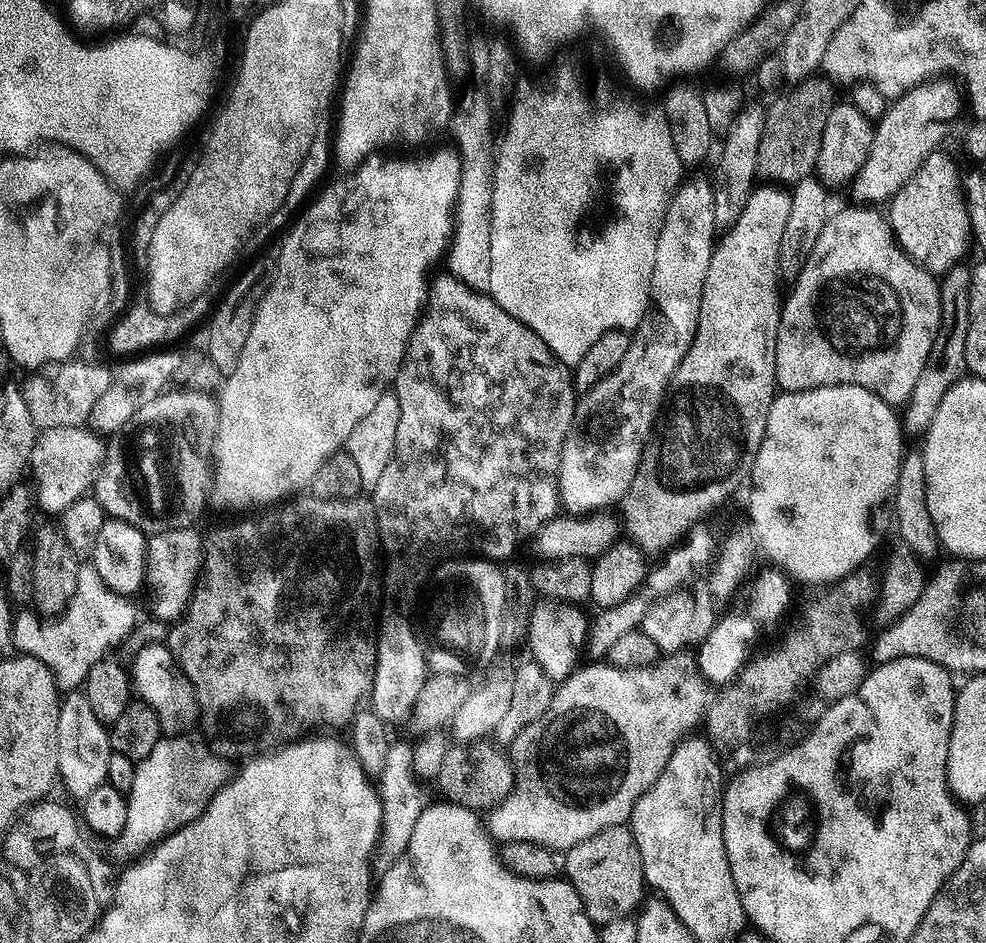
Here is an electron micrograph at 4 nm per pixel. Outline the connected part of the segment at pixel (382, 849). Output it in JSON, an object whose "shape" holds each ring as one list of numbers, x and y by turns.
{"shape":[[393,742,390,754,386,754,386,770,378,778,378,791,382,818,380,819,380,839,376,842,374,868,377,873,384,873,406,850,406,842,410,842,410,834,414,834,414,822,418,822,418,814,426,807,426,799,420,793,421,781,412,772,413,745]]}

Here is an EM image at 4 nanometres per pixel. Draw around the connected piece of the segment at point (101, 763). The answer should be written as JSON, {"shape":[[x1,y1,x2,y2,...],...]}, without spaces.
{"shape":[[69,691,61,699,58,714,58,734,56,735,56,753,58,766,56,775,59,783,76,799,82,802,86,794,98,790,108,779,106,765,110,762,112,743,108,741,108,728,94,714,92,703,84,696,83,691]]}

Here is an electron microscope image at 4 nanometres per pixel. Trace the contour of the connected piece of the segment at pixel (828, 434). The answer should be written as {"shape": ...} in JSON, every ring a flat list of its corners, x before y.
{"shape":[[831,384,830,386,811,388,810,390,802,390,801,392,780,392,777,394,776,397,772,399,770,414,766,418,766,430,764,431,764,437,762,438,762,446,758,450,758,454,752,463,752,475,750,477,750,485,752,484,752,489,748,492,748,516,752,519,753,529,751,528,751,531,754,533,754,540,758,545,759,551,761,553,764,551,765,554,776,563,773,565,793,581,801,580,804,584,820,584,819,586,831,586,835,584,836,581,842,579,843,576,848,576,852,572,855,572,857,568,867,565,869,563,867,560,871,558,872,551,879,546,880,539,884,536,884,512,886,516,886,509,889,507,892,495,896,493,898,470,900,469,900,463,904,460,904,454,906,451,904,440,906,441,906,436,902,431,902,420,898,415,897,409,893,407,893,405,887,404,882,398,878,398,878,394,874,394,862,386,854,386,853,384]]}

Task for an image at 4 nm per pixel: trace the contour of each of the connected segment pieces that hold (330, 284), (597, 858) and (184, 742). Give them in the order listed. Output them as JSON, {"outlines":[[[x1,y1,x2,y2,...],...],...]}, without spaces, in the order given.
{"outlines":[[[448,148,432,152,429,156,416,156,413,160,387,160,384,157,387,155,384,154,369,156,358,167,351,169,345,175,348,176,345,180,334,181,316,201,313,199,287,229,280,257,275,257,272,278,268,281,266,294,254,314,254,322,250,326,246,346,242,348,242,354,238,358,238,366,234,366,234,370,223,377,218,389,218,430,216,441,212,443,211,507,244,514,247,513,244,512,247,508,264,510,303,493,311,485,314,474,318,474,322,462,326,462,326,458,347,445,354,426,358,426,358,422,362,422,362,418,366,418,366,414,374,410,378,398,382,398,393,387,400,364,404,361,408,339,416,328,428,297,430,280,424,275,439,256,441,259,447,253,451,239,460,185,460,153]],[[624,824,610,826,567,849,563,875,574,886,578,898,582,898,586,914,597,926,614,922,614,918,632,916,645,899,642,858,638,854,631,827]],[[187,735,164,736,136,765,134,786,126,793,126,824,115,837,116,852,128,858,140,858,169,834,197,820,209,802,230,779,225,757,217,756,207,743,188,740]]]}

